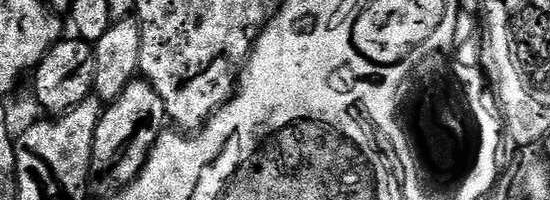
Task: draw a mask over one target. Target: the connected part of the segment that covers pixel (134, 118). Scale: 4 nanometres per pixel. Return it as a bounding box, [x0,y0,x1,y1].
[92,77,166,175]

